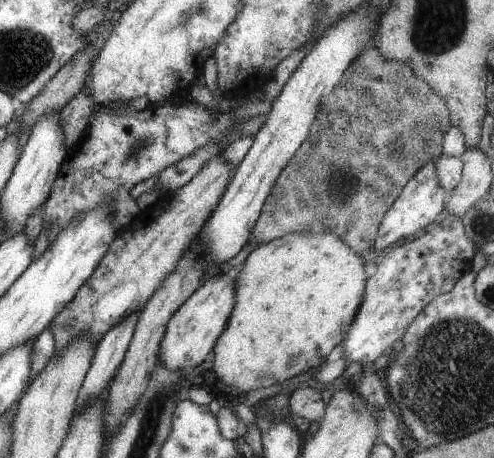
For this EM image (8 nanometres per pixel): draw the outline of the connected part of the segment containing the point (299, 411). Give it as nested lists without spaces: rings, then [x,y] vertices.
[[[320,387],[297,388],[289,396],[289,410],[299,417],[309,421],[321,421],[327,404],[322,401]]]

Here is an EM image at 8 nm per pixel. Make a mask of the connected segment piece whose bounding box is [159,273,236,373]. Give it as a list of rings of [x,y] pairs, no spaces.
[[[228,273],[218,277],[209,276],[170,317],[164,336],[159,342],[159,362],[168,371],[184,373],[206,360],[206,355],[217,344],[234,308],[235,278],[236,275],[228,276]]]

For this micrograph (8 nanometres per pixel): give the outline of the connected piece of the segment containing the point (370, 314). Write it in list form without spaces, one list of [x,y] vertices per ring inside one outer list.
[[[450,213],[432,230],[428,230],[417,239],[406,242],[387,254],[381,254],[377,260],[376,274],[367,280],[362,304],[345,338],[342,356],[348,358],[349,365],[352,362],[360,362],[362,366],[367,362],[368,364],[373,363],[395,340],[400,340],[407,332],[414,317],[435,296],[450,292],[450,289],[454,288],[456,281],[466,270],[469,270],[470,261],[475,253],[476,244],[469,239],[469,236],[466,236],[462,219],[454,213]]]

